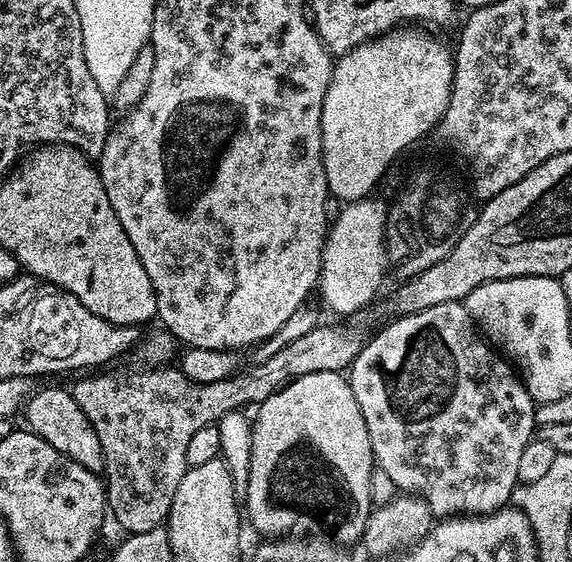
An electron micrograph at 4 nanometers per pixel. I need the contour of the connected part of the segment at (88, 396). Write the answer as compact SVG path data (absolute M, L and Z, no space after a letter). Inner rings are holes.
M321 322L310 334L302 334L290 346L278 350L266 362L252 364L249 369L240 370L225 380L203 384L191 381L179 367L148 366L145 372L128 372L125 376L96 376L100 374L84 374L70 391L74 402L78 402L82 414L90 418L90 426L98 433L98 442L102 442L102 458L104 470L102 479L106 485L106 508L116 519L125 533L145 532L161 527L168 519L168 511L174 502L174 494L178 490L178 482L189 470L186 458L186 446L190 446L190 438L202 426L216 424L224 415L247 409L247 404L259 406L266 398L270 398L281 388L285 388L292 380L302 378L306 374L319 372L347 373L352 367L354 358L358 358L364 349L366 336L360 332L351 332L344 324L328 324Z

